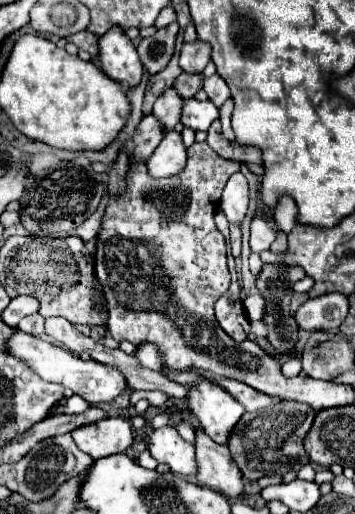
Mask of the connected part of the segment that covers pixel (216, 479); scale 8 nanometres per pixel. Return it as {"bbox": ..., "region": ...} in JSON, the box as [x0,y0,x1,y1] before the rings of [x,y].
{"bbox":[196,430,244,498],"region":[[[202,430],[196,432],[198,484],[208,486],[226,498],[244,496],[244,476],[232,462],[228,446],[216,444]]]}

